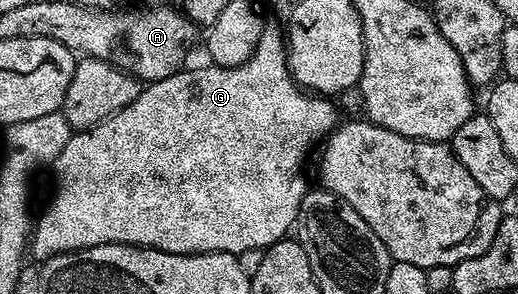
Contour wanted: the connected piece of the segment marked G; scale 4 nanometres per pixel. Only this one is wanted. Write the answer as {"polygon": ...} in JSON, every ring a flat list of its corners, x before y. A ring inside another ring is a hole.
{"polygon":[[267,23,263,27,262,33,260,34,260,42,256,46,254,56,248,58,248,62,244,62,240,66,235,68,219,68,217,66,209,66,210,68,198,68,195,72,186,72,187,70,180,70,176,74,172,74,168,78,163,80,155,80,147,83,145,87,139,91,137,98,132,102,128,102,128,106,124,106,116,114,112,114,104,122,100,122,96,126,87,128,85,130,78,130,73,133,74,137,63,146,62,149,57,149,56,155,52,160,52,173,54,172,54,193,50,196,50,201,46,204,46,209,40,212,37,217,36,223,32,228,32,235,28,245,29,251,34,252,39,256,39,261,45,262,50,259,51,256,59,256,65,252,75,252,81,248,91,248,92,246,100,246,101,244,136,244,139,248,158,248,162,252,175,252,176,254,184,254,189,256,196,252,232,252,240,253,244,250,252,250,253,248,261,248,263,250,270,247,270,245,276,243,277,240,283,239,287,235,286,232,295,227,298,219,298,208,302,205,302,200,305,198,308,185,306,180,302,177,302,163,306,160,306,155,310,152,310,147,314,143,317,145,319,141,330,135,334,131,336,125,339,123,340,117,338,112,334,109,335,101,333,99,319,96,317,94,311,94,301,88,300,85,294,81,294,77,290,75,290,67,286,64,286,42,284,39,284,32,281,27,278,28,274,24]]}

